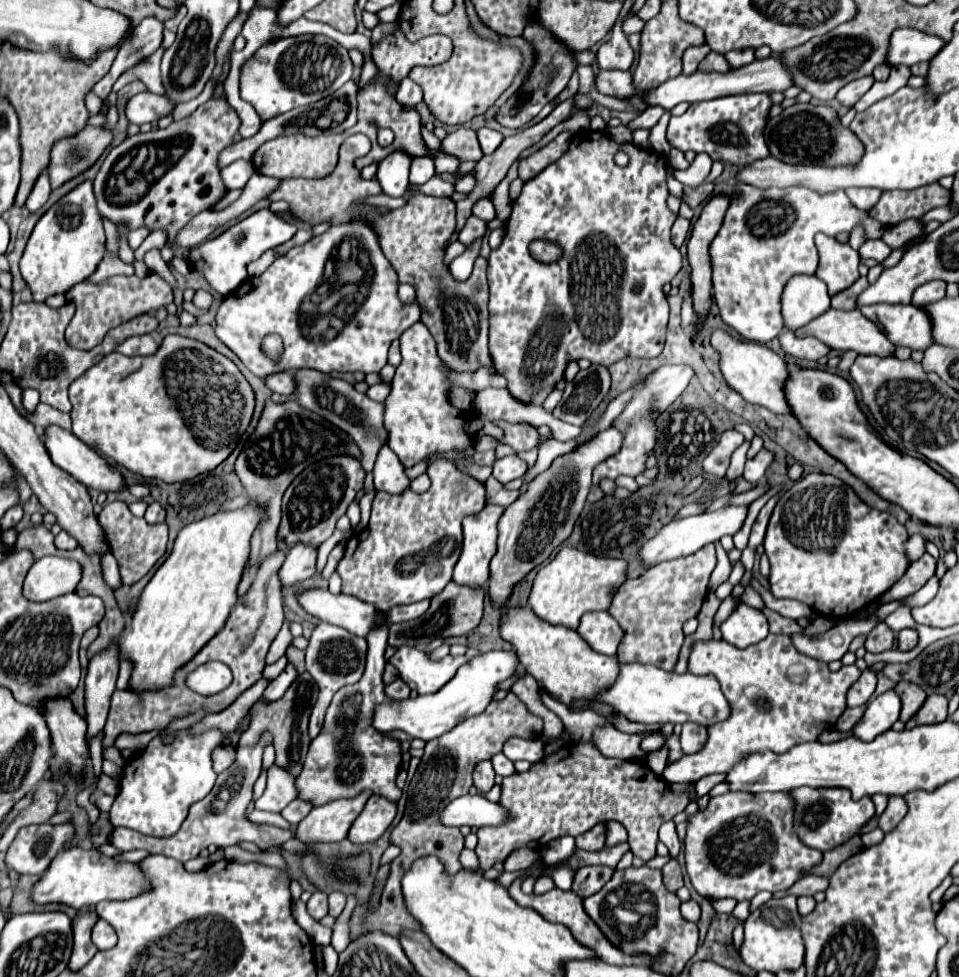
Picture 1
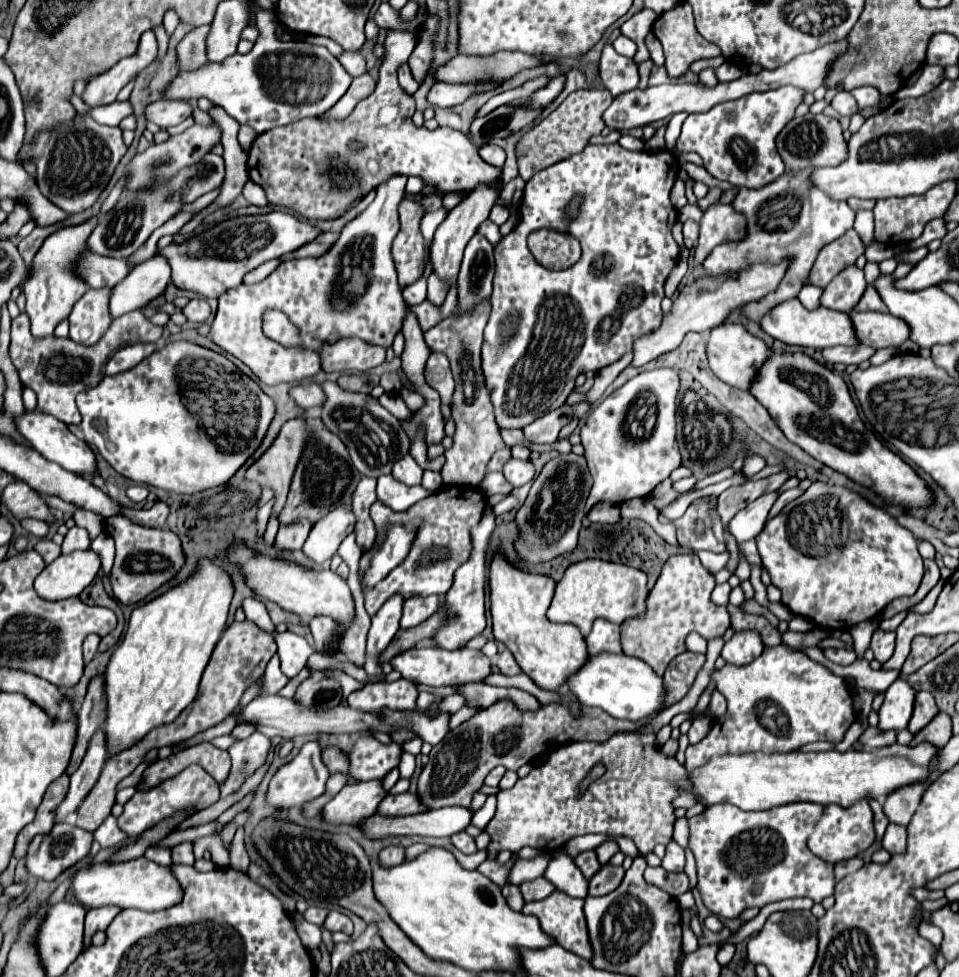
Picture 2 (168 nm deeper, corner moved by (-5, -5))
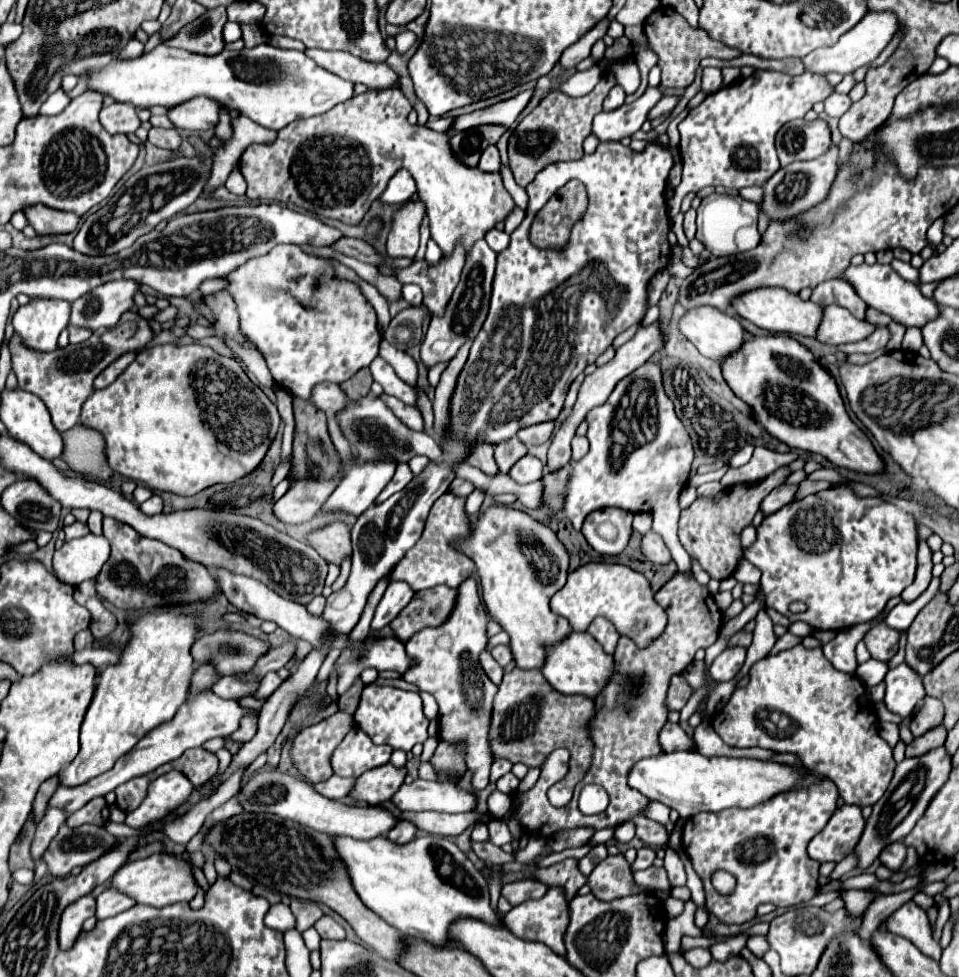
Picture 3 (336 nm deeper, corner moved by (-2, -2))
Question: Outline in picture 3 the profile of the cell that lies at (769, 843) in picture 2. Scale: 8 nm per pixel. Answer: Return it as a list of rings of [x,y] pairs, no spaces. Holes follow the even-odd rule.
[[[823,783],[815,791],[779,795],[779,799],[771,799],[771,803],[763,803],[751,811],[719,811],[687,819],[683,849],[703,879],[707,911],[727,925],[747,923],[761,903],[791,907],[819,895],[819,863],[809,857],[807,843],[827,825],[827,819],[837,809],[837,797],[835,783]],[[719,869],[729,871],[737,879],[735,891],[729,895],[721,895],[711,885],[711,875]]]

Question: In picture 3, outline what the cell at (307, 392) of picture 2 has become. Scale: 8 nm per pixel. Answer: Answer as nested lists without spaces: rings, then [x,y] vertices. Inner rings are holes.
[[[319,383],[319,385],[315,385],[315,389],[311,393],[311,403],[315,403],[315,407],[319,407],[325,413],[335,413],[335,411],[339,411],[339,407],[343,407],[343,403],[349,403],[349,399],[339,389],[339,385]]]

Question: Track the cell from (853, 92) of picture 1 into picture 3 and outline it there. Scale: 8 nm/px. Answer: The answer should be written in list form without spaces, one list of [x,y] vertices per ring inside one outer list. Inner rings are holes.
[[[831,93],[827,99],[825,99],[825,113],[831,115],[831,117],[841,117],[851,105],[851,99],[849,95],[839,95],[839,93]]]

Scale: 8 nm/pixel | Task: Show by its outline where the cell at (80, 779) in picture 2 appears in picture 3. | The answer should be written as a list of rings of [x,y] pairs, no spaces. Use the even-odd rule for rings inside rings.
[[[59,807],[47,809],[45,817],[37,825],[37,833],[35,833],[35,839],[33,839],[33,845],[31,845],[31,853],[33,853],[35,861],[41,859],[43,851],[47,849],[47,843],[57,835],[57,831],[65,823],[65,819],[67,819],[67,813],[63,809],[59,809]]]

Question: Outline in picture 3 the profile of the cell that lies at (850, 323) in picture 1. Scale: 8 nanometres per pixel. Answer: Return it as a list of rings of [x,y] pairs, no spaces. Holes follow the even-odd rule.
[[[765,287],[759,291],[749,291],[747,295],[735,299],[733,311],[769,333],[803,335],[803,337],[817,337],[823,319],[823,307],[815,305],[813,301],[803,301],[799,299],[799,295],[783,291],[781,287]]]

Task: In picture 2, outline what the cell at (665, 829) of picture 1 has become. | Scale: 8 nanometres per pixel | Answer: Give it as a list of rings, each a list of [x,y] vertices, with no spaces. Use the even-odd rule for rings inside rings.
[[[672,840],[668,846],[666,846],[666,856],[662,860],[662,868],[668,870],[668,872],[682,872],[684,870],[684,850]]]

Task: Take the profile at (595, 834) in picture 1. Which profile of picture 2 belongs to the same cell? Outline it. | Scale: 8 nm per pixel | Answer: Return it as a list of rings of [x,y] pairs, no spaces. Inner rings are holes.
[[[588,850],[588,852],[580,852],[576,858],[574,858],[574,864],[580,868],[580,872],[584,874],[584,878],[592,878],[596,872],[598,872],[598,868],[600,868],[600,864],[598,864],[598,860],[596,860],[596,852],[594,850]]]

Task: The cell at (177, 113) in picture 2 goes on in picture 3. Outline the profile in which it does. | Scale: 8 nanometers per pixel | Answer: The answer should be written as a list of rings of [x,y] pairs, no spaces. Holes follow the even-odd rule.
[[[193,97],[185,103],[179,103],[175,107],[171,107],[167,111],[169,121],[177,127],[177,129],[213,129],[215,123],[219,121],[219,105],[213,99],[207,97]]]

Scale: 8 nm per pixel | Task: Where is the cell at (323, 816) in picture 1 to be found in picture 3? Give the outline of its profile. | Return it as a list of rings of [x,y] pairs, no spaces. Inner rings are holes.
[[[391,763],[365,771],[357,777],[353,789],[349,791],[349,799],[359,805],[379,805],[387,803],[391,795],[401,787],[405,779],[405,769],[395,769]]]

